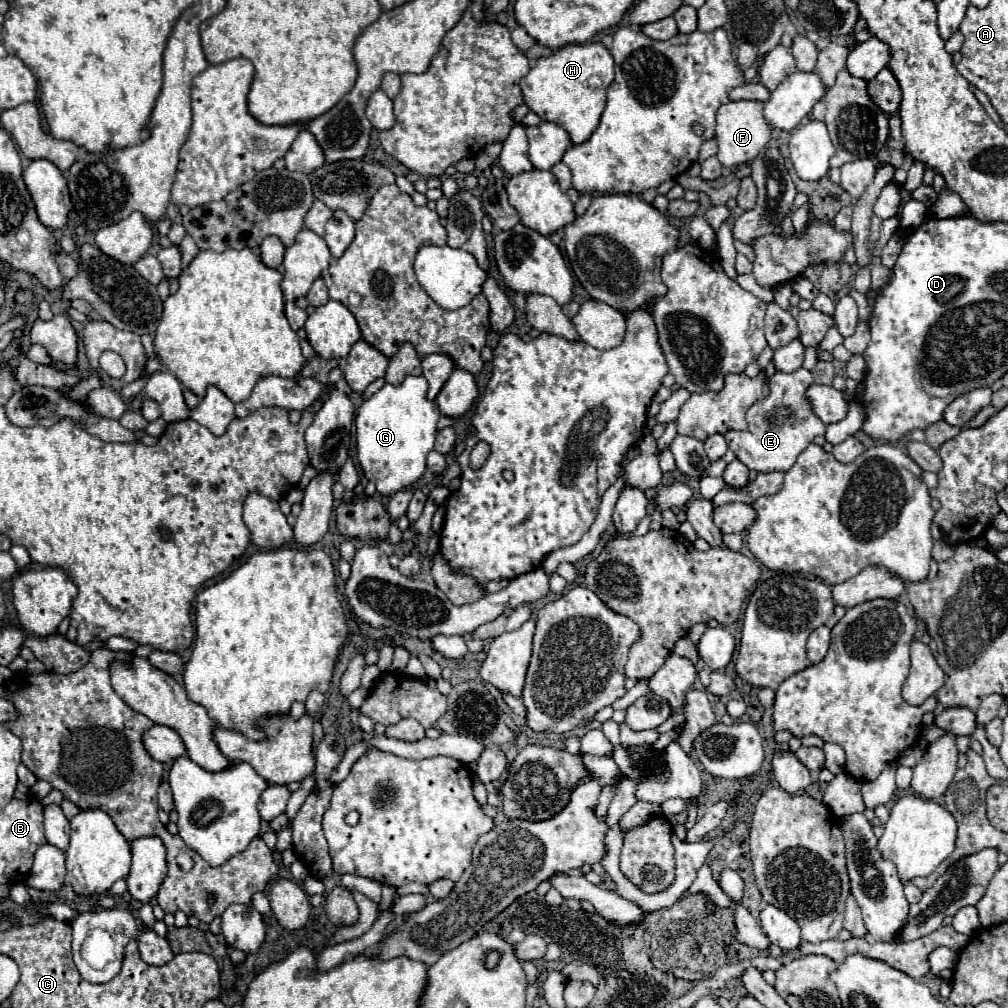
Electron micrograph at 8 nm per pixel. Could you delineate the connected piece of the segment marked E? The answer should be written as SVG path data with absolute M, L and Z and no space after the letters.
M799 368L797 372L775 372L769 380L769 396L755 402L747 410L747 430L737 432L731 430L725 434L729 450L735 452L735 456L749 468L757 472L773 472L783 470L787 472L797 456L813 442L815 436L825 434L825 424L811 414L811 408L805 398L807 386L813 384L813 374L805 368Z

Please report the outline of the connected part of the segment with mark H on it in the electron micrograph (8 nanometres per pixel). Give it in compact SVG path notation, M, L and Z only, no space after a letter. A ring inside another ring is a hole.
M601 42L567 44L551 56L541 56L519 86L525 104L541 118L563 126L573 144L585 142L599 124L605 110L605 94L613 82L613 56Z

